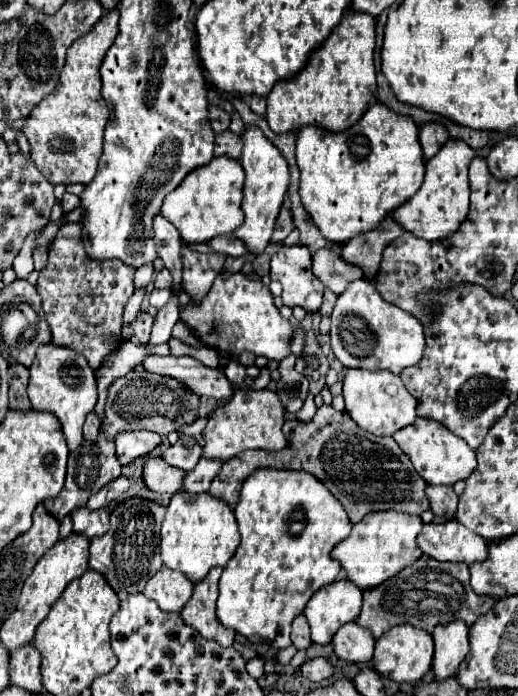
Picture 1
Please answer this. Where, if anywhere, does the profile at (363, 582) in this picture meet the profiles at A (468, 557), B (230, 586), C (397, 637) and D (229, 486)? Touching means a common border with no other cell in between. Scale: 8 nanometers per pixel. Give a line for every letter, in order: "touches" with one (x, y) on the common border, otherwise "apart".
A: touches (416, 540)
B: touches (336, 544)
C: apart
D: touches (387, 510)

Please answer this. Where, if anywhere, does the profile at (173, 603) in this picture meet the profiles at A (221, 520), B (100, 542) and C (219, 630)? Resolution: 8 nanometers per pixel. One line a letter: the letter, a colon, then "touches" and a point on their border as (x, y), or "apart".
A: touches (179, 571)
B: touches (150, 578)
C: touches (188, 598)

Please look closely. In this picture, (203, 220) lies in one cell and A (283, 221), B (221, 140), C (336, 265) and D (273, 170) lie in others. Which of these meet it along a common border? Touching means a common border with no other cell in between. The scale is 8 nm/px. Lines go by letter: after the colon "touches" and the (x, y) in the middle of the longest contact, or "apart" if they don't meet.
A: apart
B: touches (227, 155)
C: apart
D: touches (242, 196)

